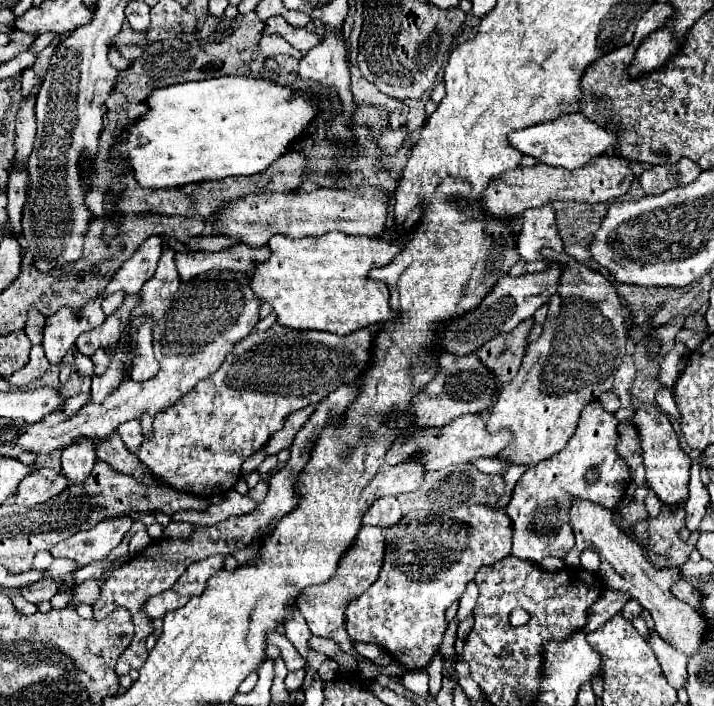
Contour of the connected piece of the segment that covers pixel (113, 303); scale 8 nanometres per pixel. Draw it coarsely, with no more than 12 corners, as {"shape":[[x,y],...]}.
{"shape":[[115,292],[103,300],[105,314],[123,304],[125,292]]}

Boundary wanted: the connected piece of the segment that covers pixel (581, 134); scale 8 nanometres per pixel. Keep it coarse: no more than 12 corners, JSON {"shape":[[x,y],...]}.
{"shape":[[581,114],[511,132],[541,164],[573,170],[617,142]]}

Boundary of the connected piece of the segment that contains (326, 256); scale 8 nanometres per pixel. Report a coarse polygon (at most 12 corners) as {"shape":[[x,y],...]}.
{"shape":[[273,236],[251,288],[281,326],[343,336],[395,316],[367,276],[403,244]]}

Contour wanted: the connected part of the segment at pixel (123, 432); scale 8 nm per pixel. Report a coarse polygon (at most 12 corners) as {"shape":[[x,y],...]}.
{"shape":[[139,420],[119,426],[127,450],[135,454],[143,442]]}

